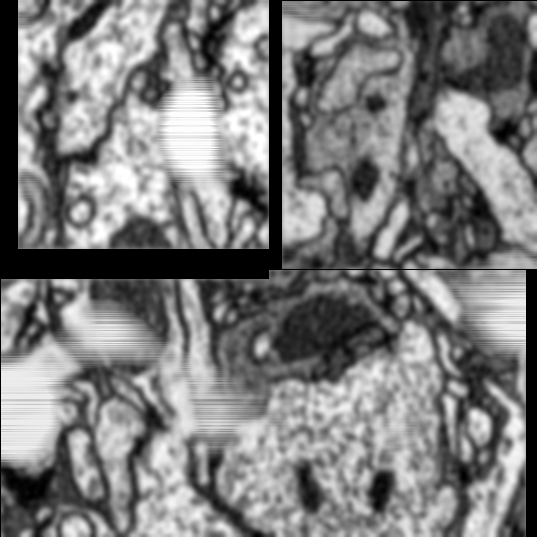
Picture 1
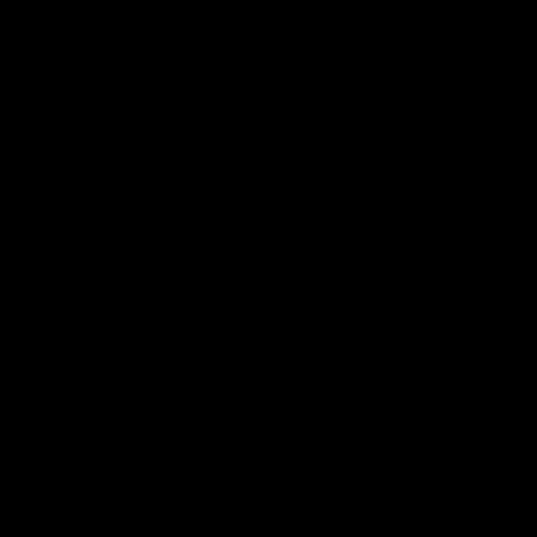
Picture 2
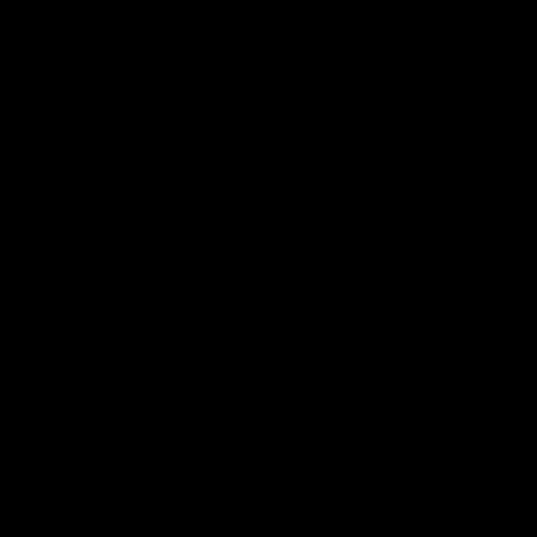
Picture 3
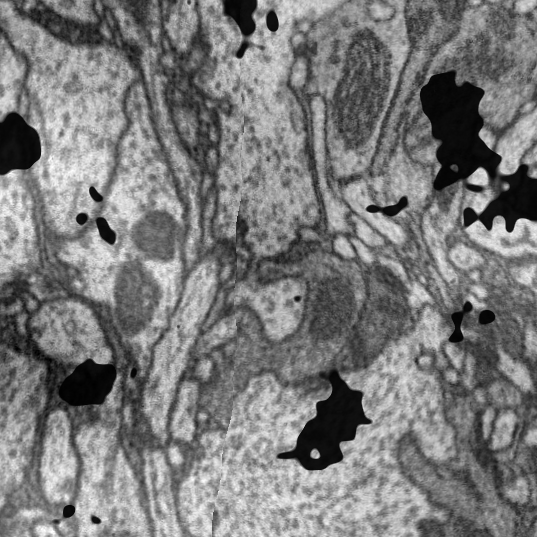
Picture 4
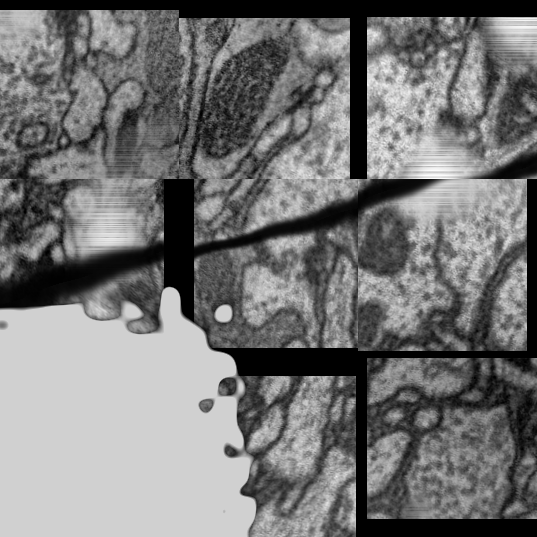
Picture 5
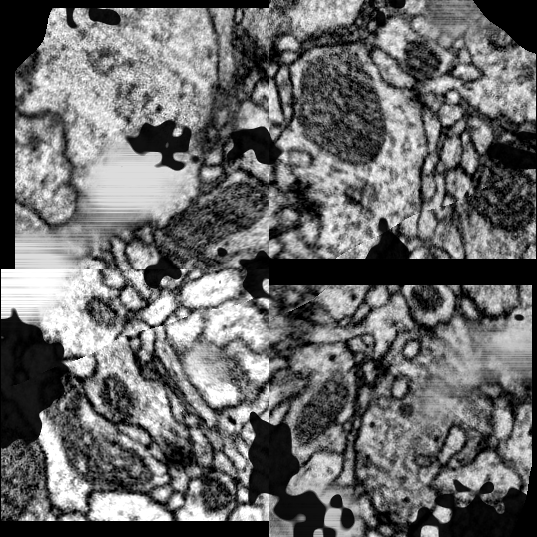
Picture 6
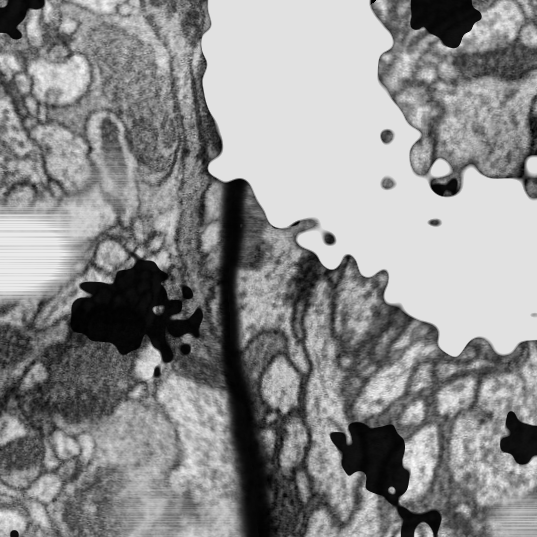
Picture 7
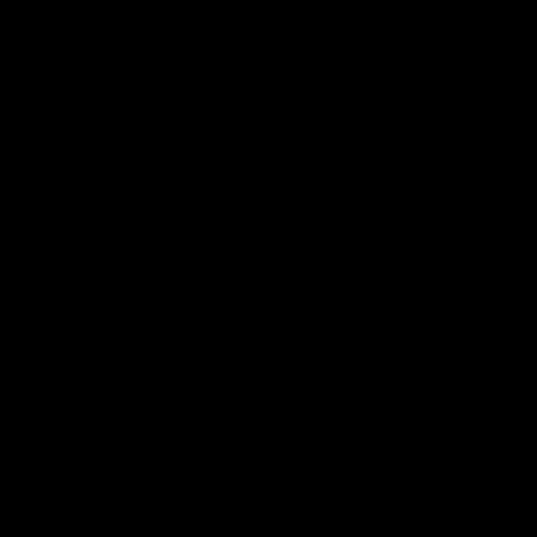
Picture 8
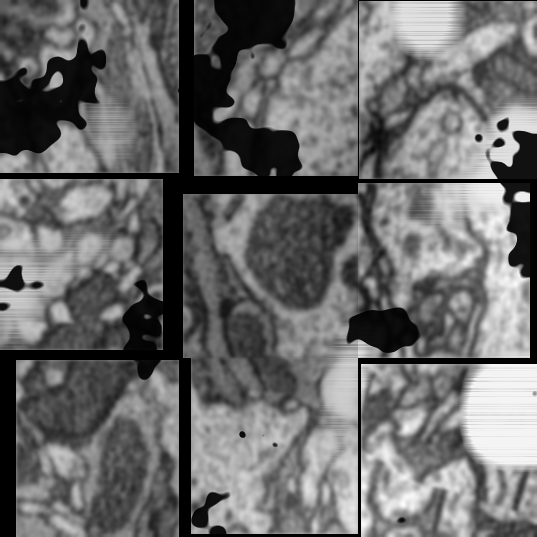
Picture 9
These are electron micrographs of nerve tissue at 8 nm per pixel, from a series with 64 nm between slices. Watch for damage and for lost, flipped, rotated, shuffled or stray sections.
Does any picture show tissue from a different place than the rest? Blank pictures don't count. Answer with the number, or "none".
6

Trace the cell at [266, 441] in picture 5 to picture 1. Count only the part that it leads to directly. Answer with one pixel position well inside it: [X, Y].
[200, 366]

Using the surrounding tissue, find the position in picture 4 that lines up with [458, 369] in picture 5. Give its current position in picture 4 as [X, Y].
[53, 321]

